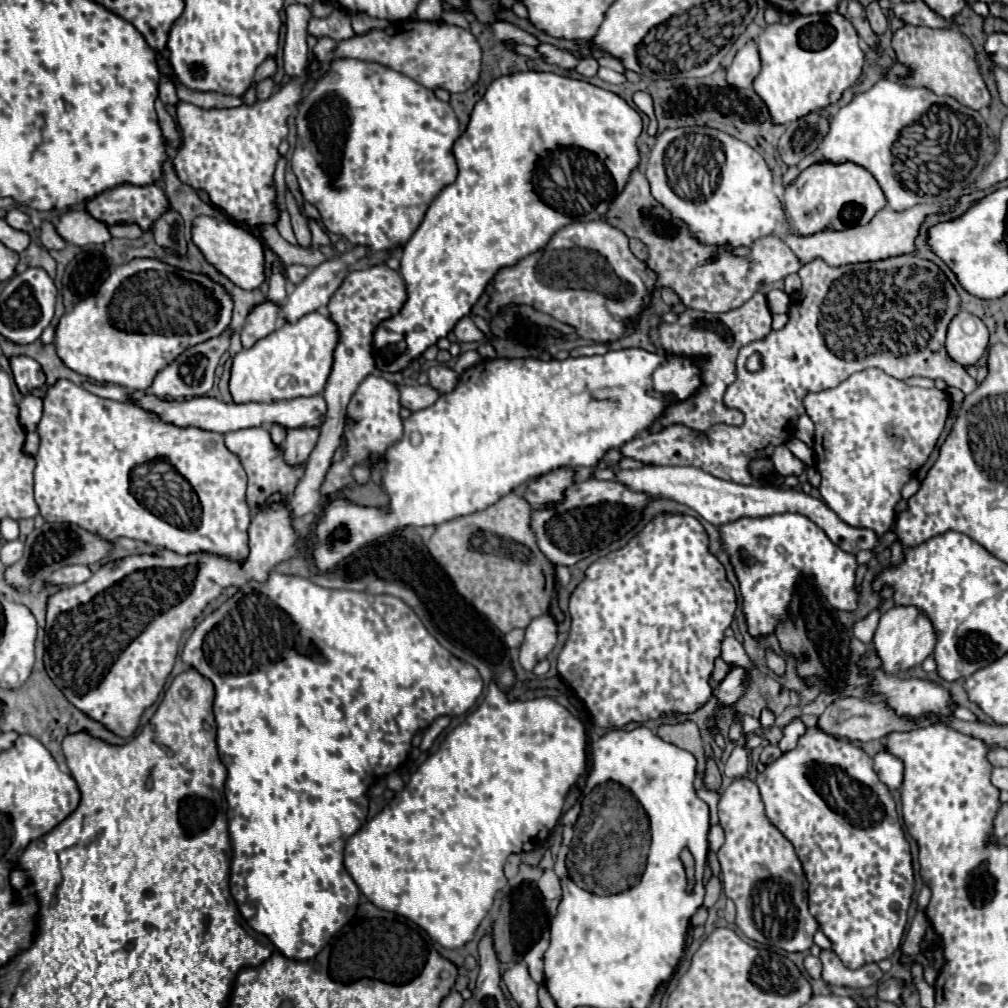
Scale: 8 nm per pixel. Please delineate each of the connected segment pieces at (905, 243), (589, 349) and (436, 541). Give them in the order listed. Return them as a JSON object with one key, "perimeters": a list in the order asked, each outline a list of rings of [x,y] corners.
{"perimeters":[[[[946,200],[944,204],[918,204],[914,208],[894,212],[892,208],[882,208],[868,224],[864,226],[850,226],[844,230],[830,230],[824,228],[810,236],[800,234],[788,234],[786,244],[792,248],[792,252],[802,260],[802,264],[808,264],[814,258],[822,258],[830,266],[842,266],[842,264],[854,264],[854,262],[872,262],[882,260],[898,254],[910,254],[914,250],[914,238],[918,234],[918,228],[926,214],[932,212],[944,212],[952,206],[954,200]]],[[[586,344],[586,346],[578,346],[570,352],[570,356],[594,356],[594,354],[606,354],[608,346],[606,344]]],[[[510,492],[490,508],[436,526],[428,550],[432,558],[452,578],[454,588],[480,612],[484,614],[502,634],[514,628],[526,628],[532,618],[548,612],[554,594],[554,566],[542,556],[538,544],[534,544],[534,532],[530,532],[530,504],[522,494]]]]}

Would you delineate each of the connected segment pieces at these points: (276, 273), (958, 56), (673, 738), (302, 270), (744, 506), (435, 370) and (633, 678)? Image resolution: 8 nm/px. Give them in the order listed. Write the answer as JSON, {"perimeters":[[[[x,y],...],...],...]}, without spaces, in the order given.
{"perimeters":[[[[274,266],[272,276],[270,276],[270,290],[266,294],[266,300],[274,302],[274,304],[282,304],[284,298],[286,298],[286,278],[280,274],[280,268]]],[[[904,24],[900,30],[894,32],[892,48],[898,60],[910,66],[912,72],[910,78],[898,82],[910,86],[926,86],[934,94],[950,94],[958,102],[974,110],[980,110],[982,106],[990,104],[990,92],[978,72],[976,52],[972,48],[972,42],[964,34],[960,34],[960,30],[932,30],[924,26]]],[[[692,720],[678,722],[678,724],[662,724],[658,728],[658,736],[678,748],[684,748],[694,754],[698,760],[696,768],[696,786],[702,786],[702,776],[704,776],[704,748],[702,748],[702,738],[698,732],[698,726]]],[[[292,264],[292,266],[288,266],[288,280],[290,280],[292,284],[298,284],[298,282],[302,282],[302,278],[304,278],[308,272],[310,272],[310,270],[308,270],[306,266]]],[[[642,466],[636,470],[616,470],[614,480],[618,480],[620,484],[624,484],[634,492],[644,492],[648,496],[670,498],[680,504],[686,504],[714,526],[722,526],[740,518],[762,518],[782,512],[798,512],[808,516],[814,524],[818,524],[826,532],[826,536],[844,552],[858,554],[860,550],[874,550],[874,546],[878,546],[876,532],[870,532],[868,528],[854,528],[842,522],[832,510],[828,510],[828,506],[822,500],[816,500],[792,488],[780,490],[770,486],[740,486],[734,482],[718,480],[702,472],[700,468],[690,468],[690,466]]],[[[436,364],[428,370],[428,378],[430,378],[430,386],[436,388],[440,394],[446,394],[446,392],[452,392],[456,382],[458,382],[458,374],[444,366],[444,364]]],[[[658,514],[654,516],[626,546],[620,550],[614,550],[596,562],[592,562],[586,572],[582,582],[574,588],[568,604],[568,612],[572,616],[572,626],[568,632],[568,640],[558,656],[558,672],[560,676],[574,688],[574,692],[584,700],[586,708],[590,710],[594,724],[602,728],[622,728],[628,722],[646,722],[646,720],[656,720],[662,712],[664,714],[688,714],[696,712],[706,700],[712,696],[710,688],[710,674],[714,670],[714,660],[720,656],[720,644],[724,638],[724,630],[732,624],[734,612],[736,612],[736,590],[726,578],[724,566],[718,562],[718,558],[708,550],[708,534],[704,526],[694,518],[686,514]]]]}

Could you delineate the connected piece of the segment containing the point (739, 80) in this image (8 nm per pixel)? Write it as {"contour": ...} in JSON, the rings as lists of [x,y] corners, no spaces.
{"contour":[[[754,40],[746,42],[744,48],[740,48],[728,68],[728,80],[736,88],[750,88],[754,78],[760,72],[760,54]]]}

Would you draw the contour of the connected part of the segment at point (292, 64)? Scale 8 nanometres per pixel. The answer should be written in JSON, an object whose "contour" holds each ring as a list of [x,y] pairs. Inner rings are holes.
{"contour":[[[290,4],[286,10],[286,44],[284,44],[284,70],[290,78],[304,74],[308,66],[308,46],[306,46],[306,26],[312,18],[308,6]]]}

